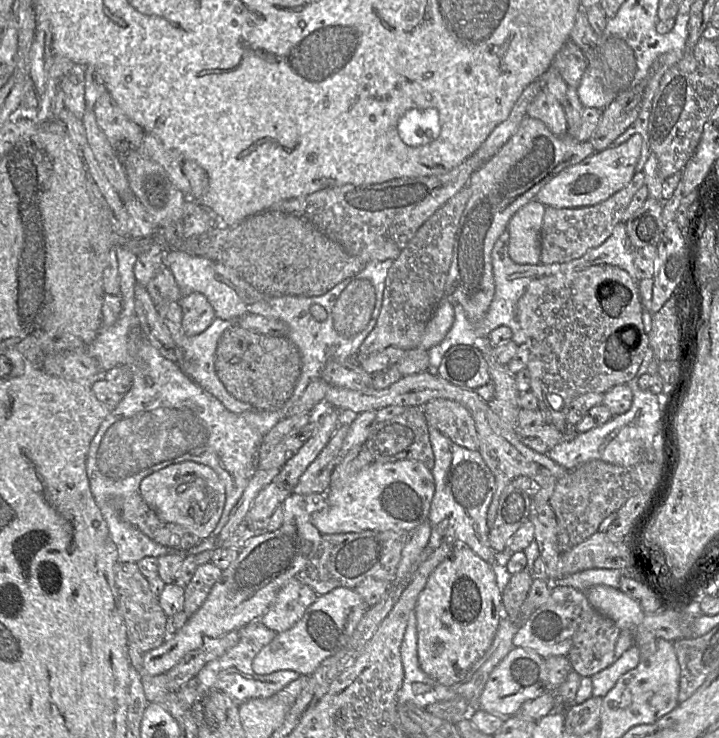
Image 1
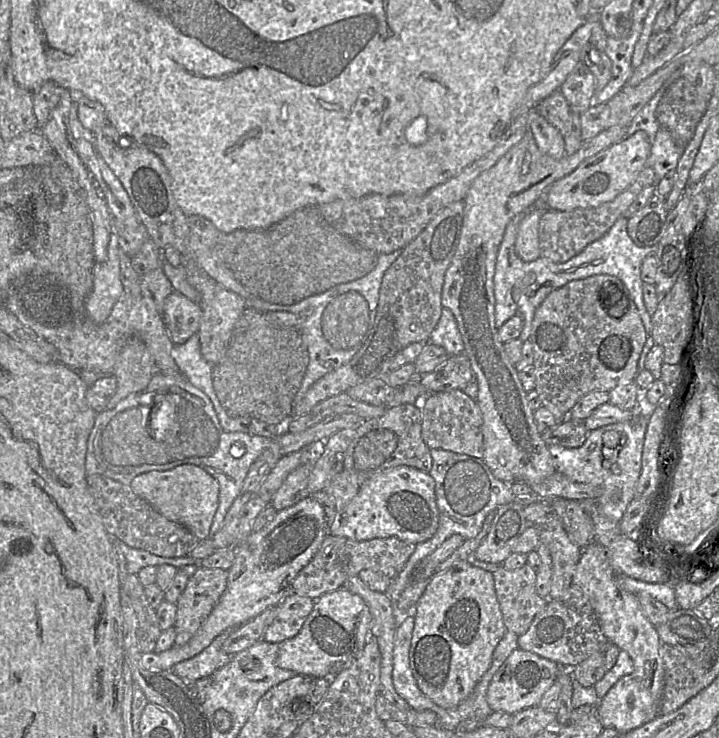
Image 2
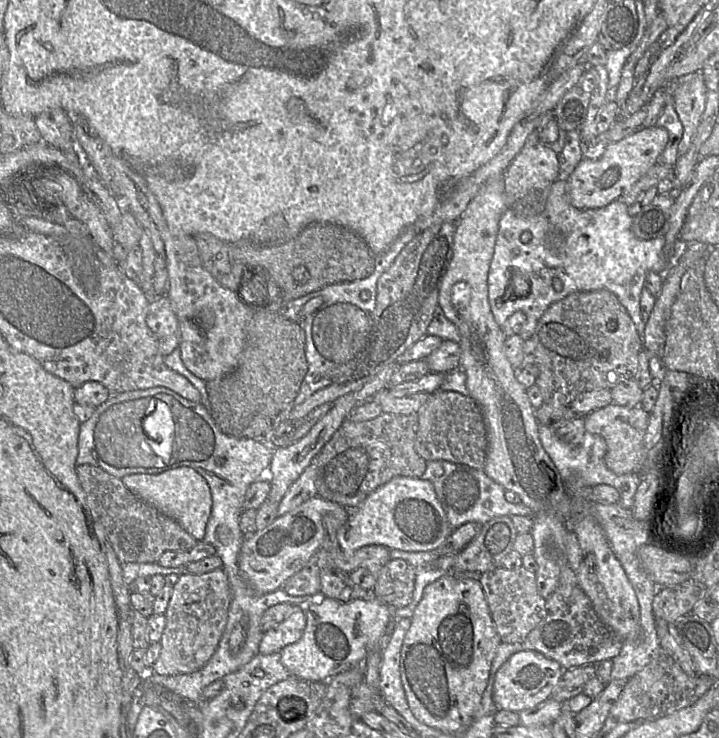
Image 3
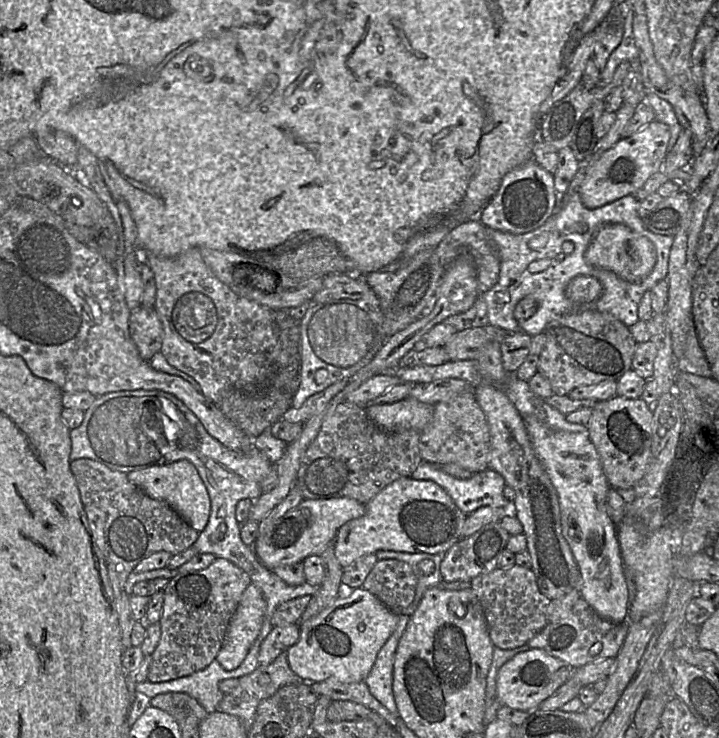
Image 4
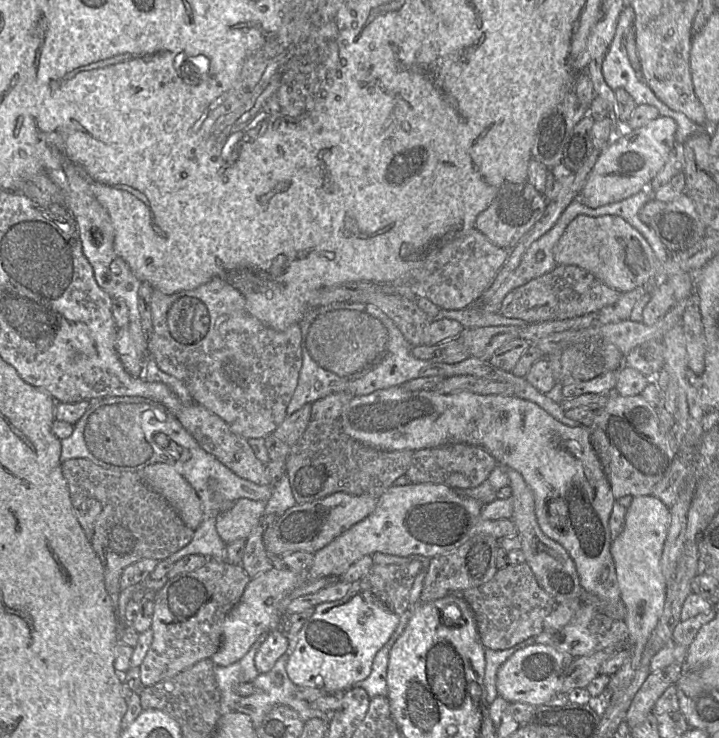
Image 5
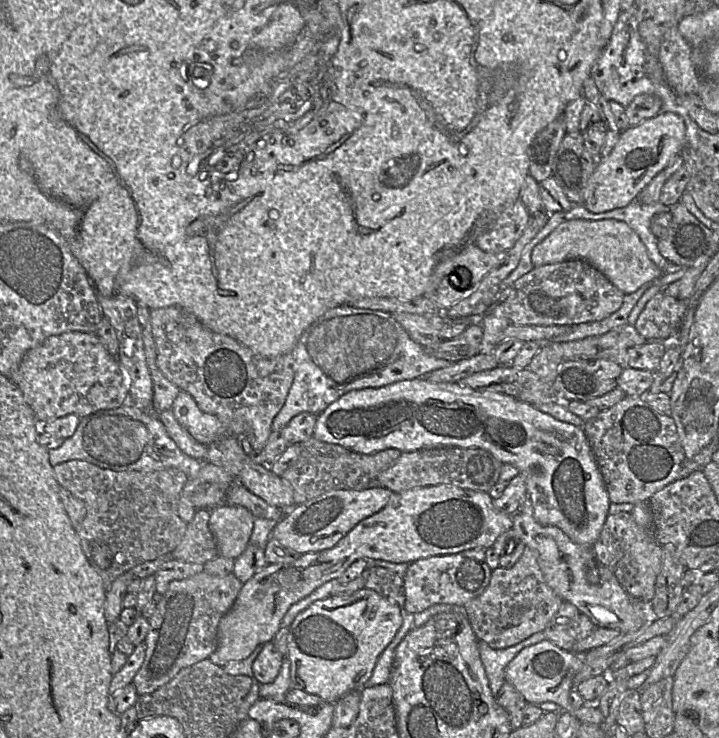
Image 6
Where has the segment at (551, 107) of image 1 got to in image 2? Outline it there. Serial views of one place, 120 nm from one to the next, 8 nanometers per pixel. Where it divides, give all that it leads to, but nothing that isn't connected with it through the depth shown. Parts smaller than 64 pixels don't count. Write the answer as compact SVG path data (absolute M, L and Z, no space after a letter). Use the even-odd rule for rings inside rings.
M535 109L529 111L531 111L530 130L538 148L554 159L561 159L565 155L563 134Z

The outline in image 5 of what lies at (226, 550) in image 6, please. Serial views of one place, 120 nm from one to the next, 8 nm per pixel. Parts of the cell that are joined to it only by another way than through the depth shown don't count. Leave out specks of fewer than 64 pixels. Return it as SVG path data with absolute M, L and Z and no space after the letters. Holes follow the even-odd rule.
M241 498L220 512L216 530L221 539L227 545L238 539L247 539L265 514L265 506L266 501Z

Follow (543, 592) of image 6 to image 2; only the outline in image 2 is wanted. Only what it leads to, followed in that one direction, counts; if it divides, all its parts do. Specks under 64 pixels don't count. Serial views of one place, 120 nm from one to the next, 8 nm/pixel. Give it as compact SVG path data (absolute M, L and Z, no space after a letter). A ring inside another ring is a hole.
M528 564L516 570L500 565L493 572L495 592L506 630L518 636L529 629L534 618L548 603L548 599L536 592L536 574Z

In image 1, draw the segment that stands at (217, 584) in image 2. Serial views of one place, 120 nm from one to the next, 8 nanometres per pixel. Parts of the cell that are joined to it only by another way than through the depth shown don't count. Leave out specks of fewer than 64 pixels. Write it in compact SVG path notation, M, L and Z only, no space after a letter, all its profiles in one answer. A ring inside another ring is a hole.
M212 562L197 567L190 583L185 587L183 611L192 616L204 603L212 587L220 580L223 571Z

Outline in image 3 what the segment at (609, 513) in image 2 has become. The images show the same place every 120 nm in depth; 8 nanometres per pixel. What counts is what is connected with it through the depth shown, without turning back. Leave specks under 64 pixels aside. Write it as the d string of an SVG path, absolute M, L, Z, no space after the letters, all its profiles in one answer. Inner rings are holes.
M539 423L539 439L558 469L568 492L571 490L587 490L599 484L607 484L619 492L620 500L618 503L620 506L630 509L634 502L637 487L640 484L640 473L617 475L612 472L604 461L607 446L604 438L600 435L585 431L582 436L575 437L571 442L564 442L558 438L555 430Z

